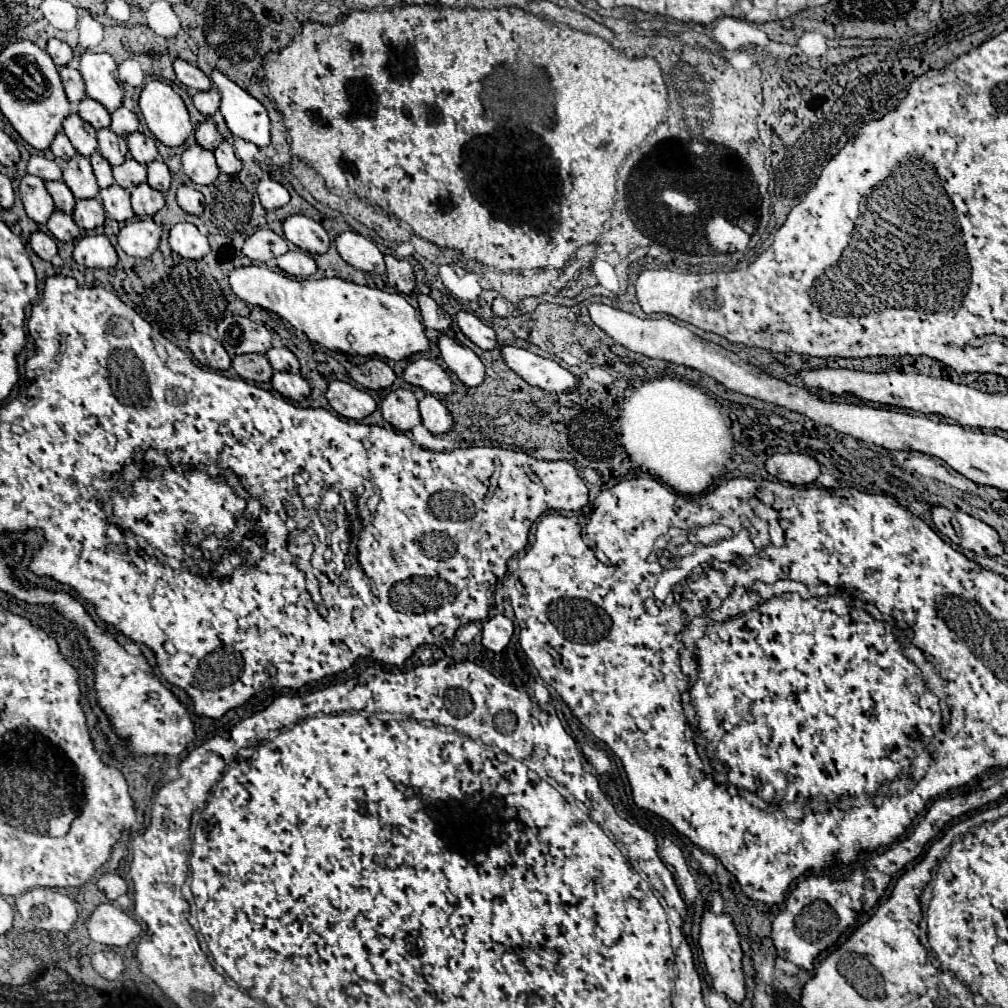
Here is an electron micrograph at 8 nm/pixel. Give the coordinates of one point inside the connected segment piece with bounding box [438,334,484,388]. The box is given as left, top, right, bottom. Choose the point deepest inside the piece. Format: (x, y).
(461, 360)

